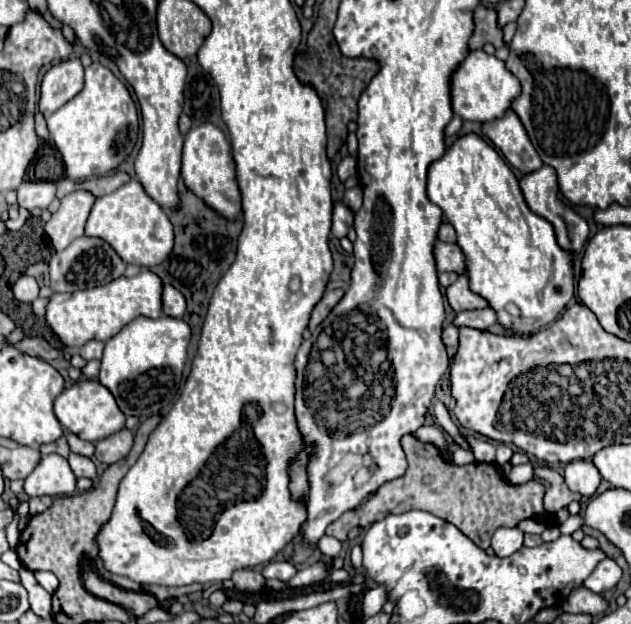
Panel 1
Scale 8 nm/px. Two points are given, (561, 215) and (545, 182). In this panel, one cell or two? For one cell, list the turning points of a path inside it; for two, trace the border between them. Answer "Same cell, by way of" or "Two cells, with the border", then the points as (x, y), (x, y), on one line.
Same cell, by way of (551, 196)

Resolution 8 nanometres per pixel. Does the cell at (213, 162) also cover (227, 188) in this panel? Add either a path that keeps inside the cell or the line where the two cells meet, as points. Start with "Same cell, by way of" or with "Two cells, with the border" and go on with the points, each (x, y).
Same cell, by way of (216, 180)

